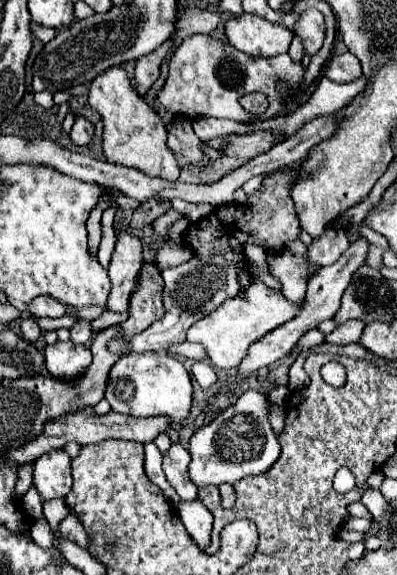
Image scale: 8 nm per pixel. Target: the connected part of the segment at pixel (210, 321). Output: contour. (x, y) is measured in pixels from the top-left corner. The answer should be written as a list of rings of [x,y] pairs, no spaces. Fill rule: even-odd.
[[[253,280],[249,290],[247,290],[247,300],[243,300],[239,296],[235,296],[231,300],[225,300],[219,308],[215,308],[205,318],[197,320],[187,330],[187,342],[201,344],[207,352],[207,358],[211,360],[211,364],[215,368],[219,368],[219,370],[237,368],[241,364],[243,356],[247,354],[247,348],[255,340],[259,340],[267,332],[275,330],[277,326],[289,322],[291,318],[295,318],[297,312],[299,312],[299,306],[291,304],[285,296],[271,292],[263,282]]]

